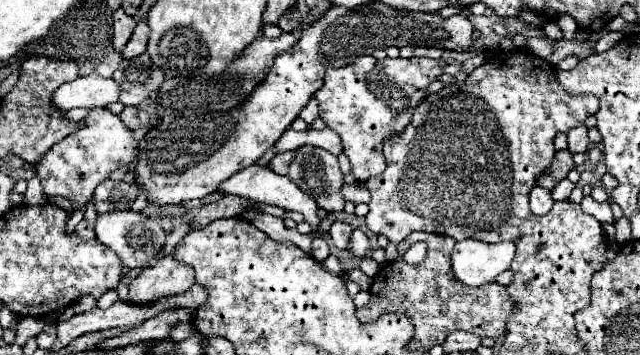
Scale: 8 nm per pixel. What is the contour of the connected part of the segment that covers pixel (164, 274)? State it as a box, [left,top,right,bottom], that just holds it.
[129,255,195,305]

